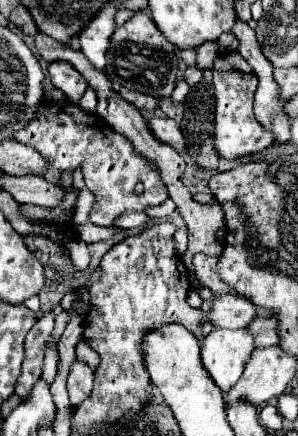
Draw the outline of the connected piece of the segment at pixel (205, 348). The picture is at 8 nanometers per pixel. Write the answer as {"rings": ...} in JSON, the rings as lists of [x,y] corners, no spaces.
{"rings":[[[214,329],[202,339],[202,367],[210,373],[210,379],[226,393],[242,375],[250,353],[254,351],[254,337],[248,329]]]}

